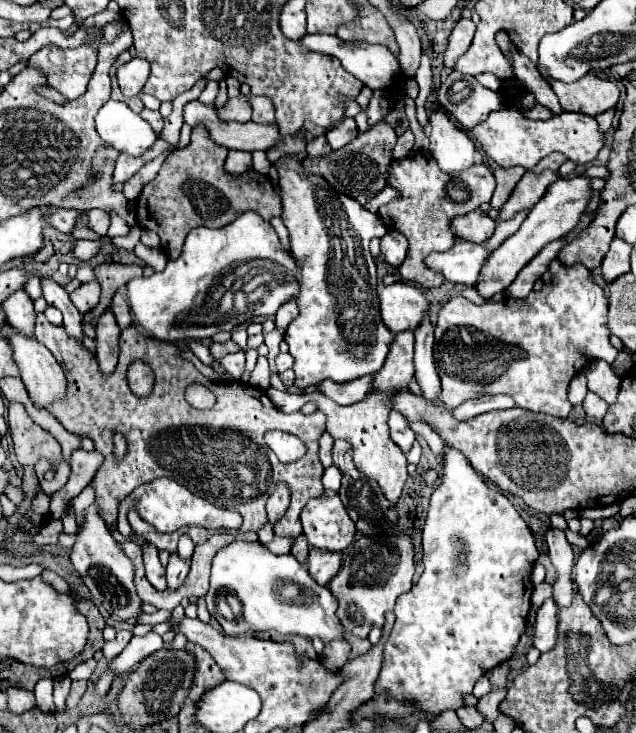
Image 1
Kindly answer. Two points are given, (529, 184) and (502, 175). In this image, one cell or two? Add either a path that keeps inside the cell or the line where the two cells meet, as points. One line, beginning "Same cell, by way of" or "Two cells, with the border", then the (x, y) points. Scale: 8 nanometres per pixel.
Two cells, with the border (499, 210), (509, 199), (517, 182), (525, 175), (526, 171)

